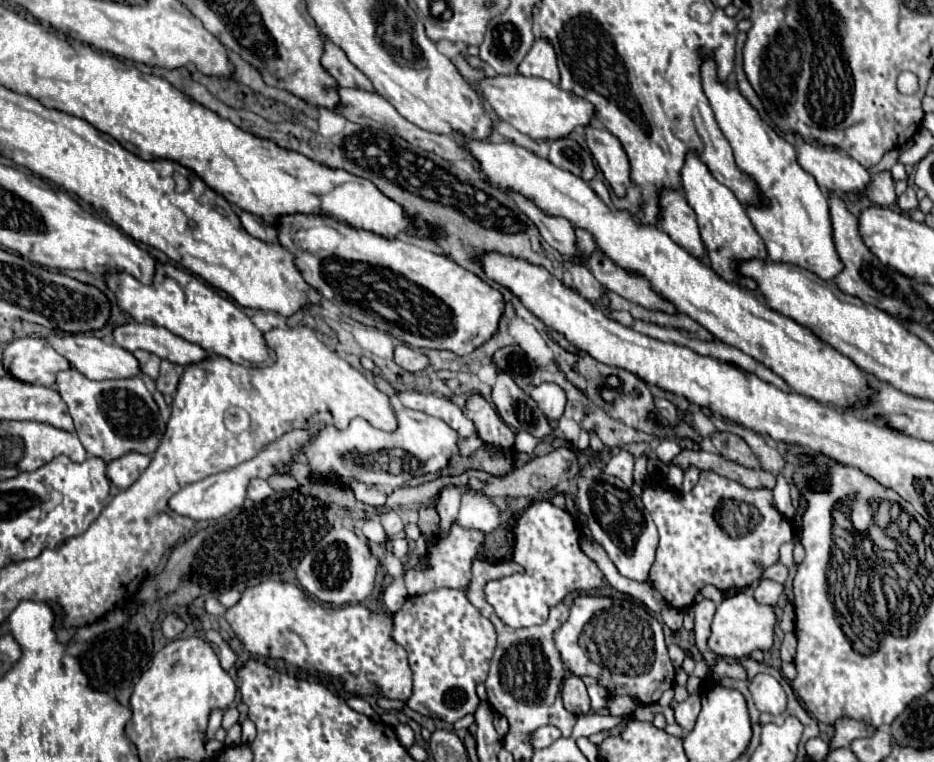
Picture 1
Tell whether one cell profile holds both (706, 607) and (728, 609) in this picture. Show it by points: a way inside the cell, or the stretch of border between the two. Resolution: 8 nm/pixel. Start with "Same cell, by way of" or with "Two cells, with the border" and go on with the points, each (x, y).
Two cells, with the border (717, 605), (716, 614), (714, 615), (711, 626), (711, 635), (708, 639), (708, 647), (711, 652), (714, 652), (718, 656)

